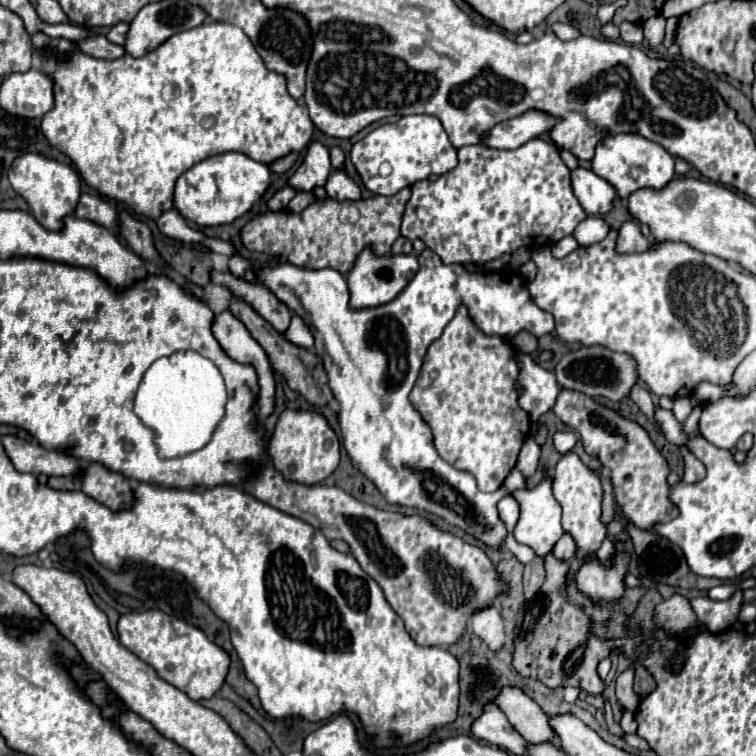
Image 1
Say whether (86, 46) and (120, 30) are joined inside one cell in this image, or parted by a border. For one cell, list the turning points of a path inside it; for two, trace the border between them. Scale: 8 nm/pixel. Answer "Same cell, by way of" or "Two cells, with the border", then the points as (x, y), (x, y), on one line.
Two cells, with the border (106, 36), (106, 38), (108, 38), (110, 42), (114, 42), (114, 44), (124, 45)

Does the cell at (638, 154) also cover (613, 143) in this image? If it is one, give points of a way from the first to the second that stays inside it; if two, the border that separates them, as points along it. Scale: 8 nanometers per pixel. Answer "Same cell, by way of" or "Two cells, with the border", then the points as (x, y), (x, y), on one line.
Same cell, by way of (626, 151)

